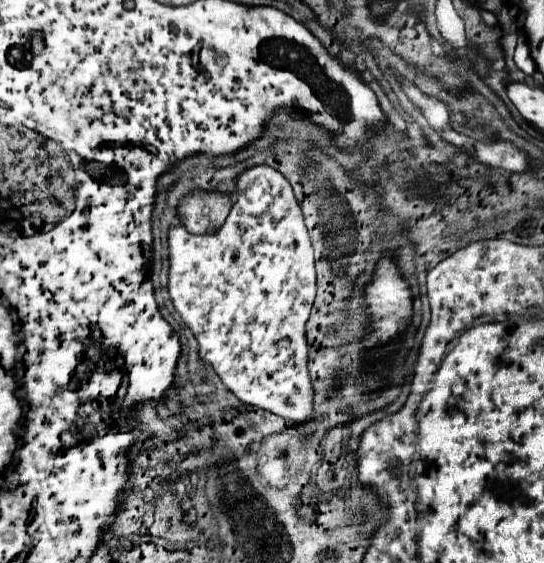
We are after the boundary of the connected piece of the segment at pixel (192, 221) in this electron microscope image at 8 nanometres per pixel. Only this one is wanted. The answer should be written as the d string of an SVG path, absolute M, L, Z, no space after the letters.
M193 187L179 201L177 217L189 233L207 235L221 229L231 207L233 207L233 199L229 193L203 191L199 187Z

